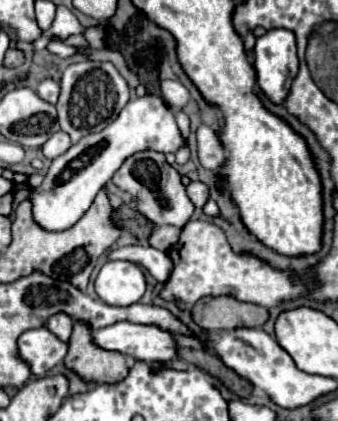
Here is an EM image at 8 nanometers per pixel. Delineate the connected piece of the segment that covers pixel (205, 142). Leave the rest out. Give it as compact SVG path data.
M202 124L196 134L198 134L198 158L200 158L200 164L204 168L216 172L228 160L228 152L226 152L218 132L212 130L210 126Z

